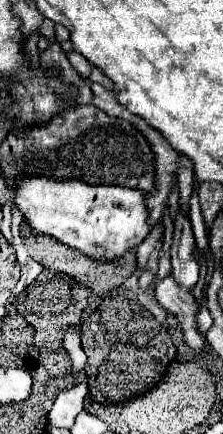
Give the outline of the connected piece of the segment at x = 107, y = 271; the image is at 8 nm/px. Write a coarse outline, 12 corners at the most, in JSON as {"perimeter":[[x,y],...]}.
{"perimeter":[[22,230],[30,256],[104,296],[136,272],[136,252],[98,262],[50,236]]}

